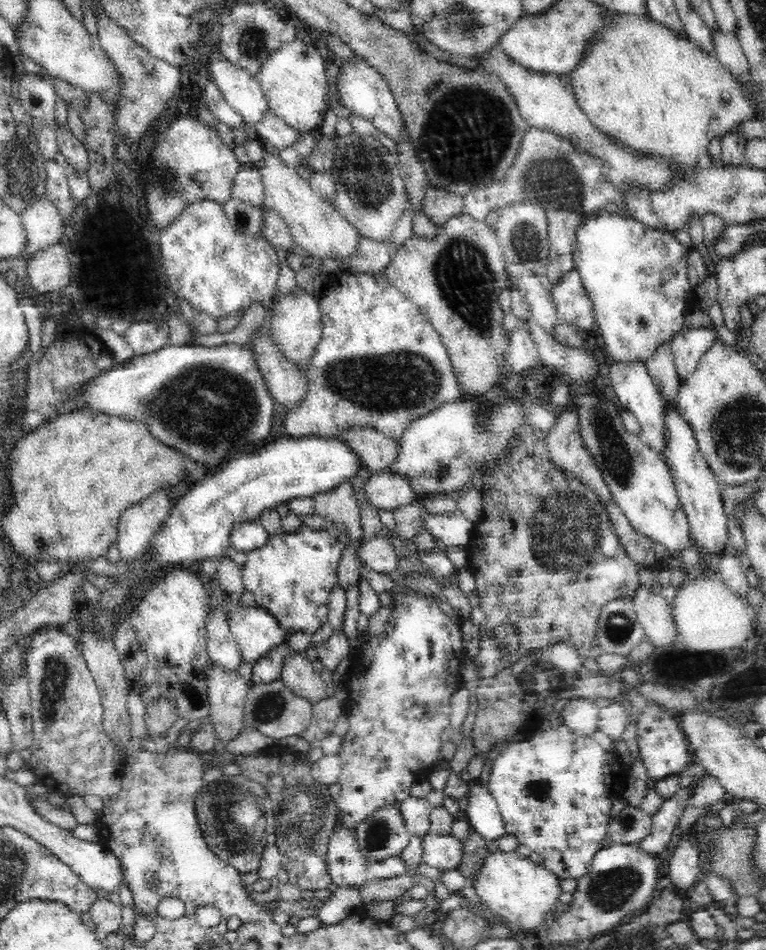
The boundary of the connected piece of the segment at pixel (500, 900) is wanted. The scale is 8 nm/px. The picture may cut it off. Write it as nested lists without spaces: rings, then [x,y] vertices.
[[[498,850],[491,853],[480,866],[472,886],[492,912],[500,914],[510,925],[521,931],[536,930],[542,924],[547,927],[548,912],[563,908],[560,902],[560,878],[543,865],[537,865],[528,857],[517,856],[515,852]]]

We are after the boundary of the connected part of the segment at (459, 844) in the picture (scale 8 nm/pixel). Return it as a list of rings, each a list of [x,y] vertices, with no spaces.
[[[428,833],[424,838],[423,862],[442,873],[460,868],[464,860],[464,841],[451,835]]]

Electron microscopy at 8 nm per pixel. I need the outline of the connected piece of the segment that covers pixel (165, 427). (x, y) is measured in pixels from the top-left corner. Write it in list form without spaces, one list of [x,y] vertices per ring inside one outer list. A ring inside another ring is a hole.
[[[187,344],[183,346],[164,347],[162,350],[158,350],[158,352],[152,354],[146,354],[146,356],[138,358],[133,357],[128,361],[119,361],[115,364],[110,373],[102,374],[100,378],[94,378],[89,384],[90,386],[86,386],[86,392],[84,394],[80,395],[79,393],[73,399],[73,402],[67,405],[65,412],[90,407],[94,408],[96,411],[104,411],[108,414],[124,414],[128,418],[140,418],[142,422],[148,423],[149,429],[152,430],[153,434],[156,434],[162,442],[165,442],[168,446],[173,446],[176,450],[181,450],[182,454],[188,456],[190,461],[202,462],[204,465],[216,465],[226,456],[226,452],[230,452],[230,450],[242,450],[242,448],[246,448],[248,444],[262,441],[264,438],[270,436],[270,430],[272,430],[272,418],[274,418],[273,398],[267,390],[260,372],[256,369],[252,352],[242,345],[224,344],[224,346],[204,347]]]

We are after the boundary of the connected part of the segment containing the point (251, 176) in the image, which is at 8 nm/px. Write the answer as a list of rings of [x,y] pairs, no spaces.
[[[253,165],[251,168],[244,166],[244,170],[237,172],[232,181],[230,196],[240,202],[252,206],[263,206],[264,189],[262,188],[262,177]]]

